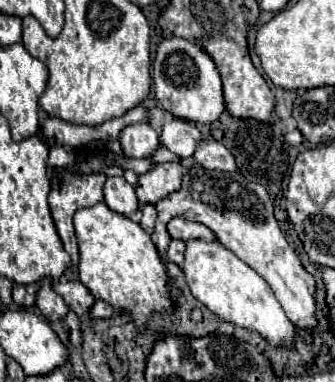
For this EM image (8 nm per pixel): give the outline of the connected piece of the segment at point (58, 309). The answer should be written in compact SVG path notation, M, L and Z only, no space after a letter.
M45 277L41 281L41 287L39 287L39 293L37 293L37 301L35 301L37 309L49 319L49 321L61 321L65 317L65 313L69 311L69 307L65 305L65 301L61 299L61 295L57 295L53 291L53 285L51 285L51 279Z

